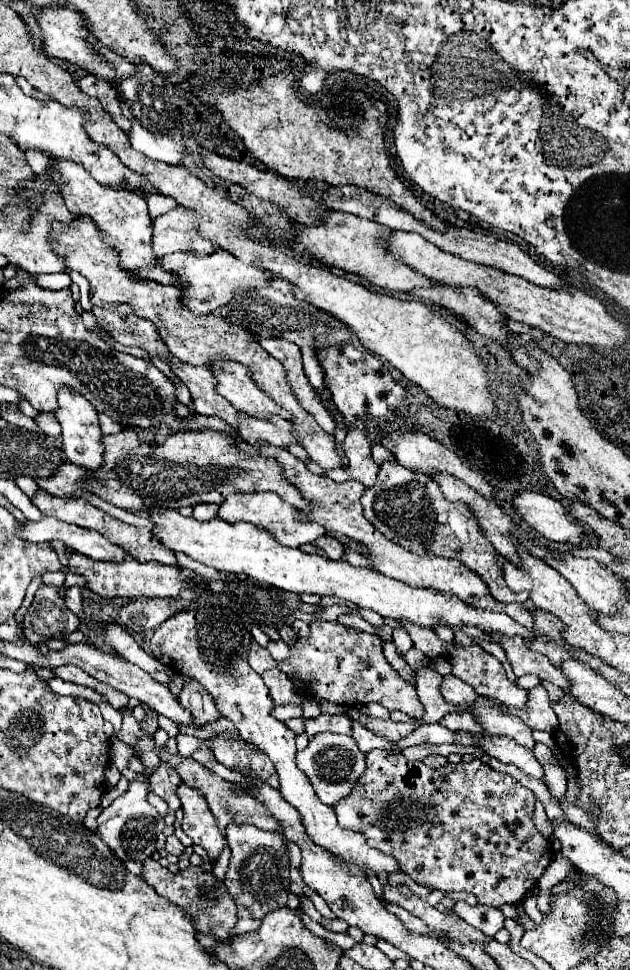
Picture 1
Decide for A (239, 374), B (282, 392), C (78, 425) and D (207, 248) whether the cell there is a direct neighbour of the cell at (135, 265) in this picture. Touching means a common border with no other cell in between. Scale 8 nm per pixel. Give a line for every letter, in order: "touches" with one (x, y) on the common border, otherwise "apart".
A: apart
B: touches (119, 256)
C: apart
D: touches (151, 241)

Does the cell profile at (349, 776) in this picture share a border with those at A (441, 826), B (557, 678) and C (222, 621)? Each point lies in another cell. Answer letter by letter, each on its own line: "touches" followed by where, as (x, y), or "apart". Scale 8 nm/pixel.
A: touches (355, 783)
B: apart
C: touches (310, 782)

